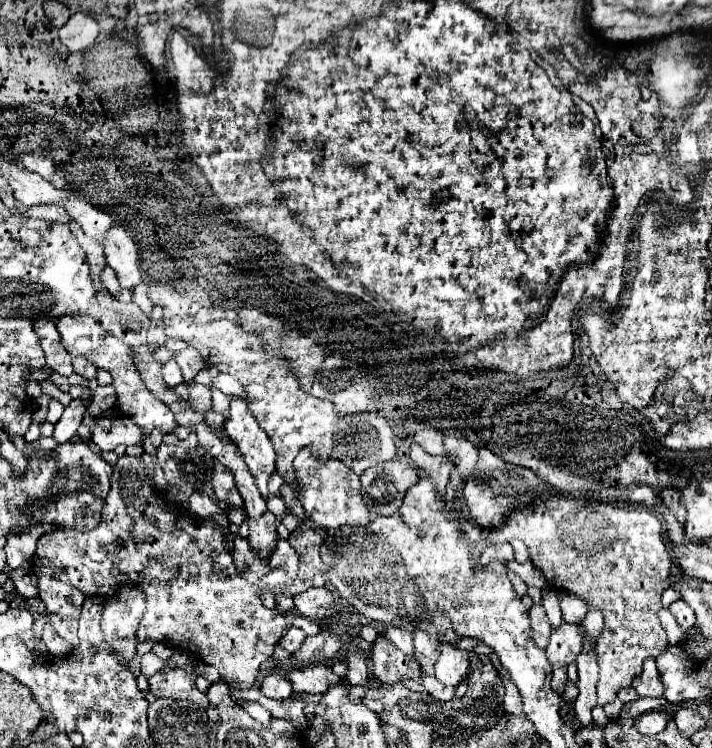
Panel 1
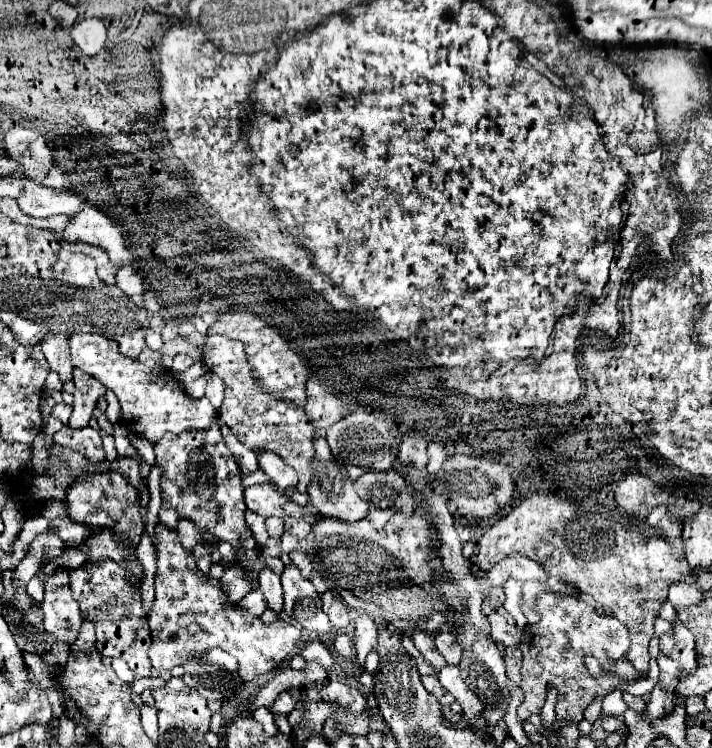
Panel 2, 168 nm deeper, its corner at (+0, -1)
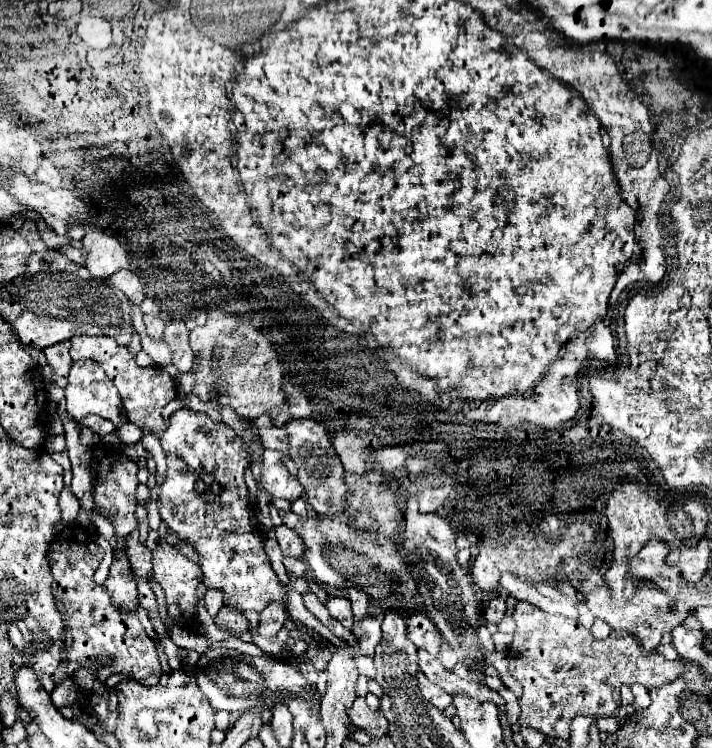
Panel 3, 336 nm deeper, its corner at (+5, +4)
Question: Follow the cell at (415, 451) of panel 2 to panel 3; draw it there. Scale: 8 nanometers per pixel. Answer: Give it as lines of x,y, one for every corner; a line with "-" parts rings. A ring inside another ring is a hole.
384,447
375,451
375,465
385,473
395,473
397,470
406,470
404,467
407,453
401,447

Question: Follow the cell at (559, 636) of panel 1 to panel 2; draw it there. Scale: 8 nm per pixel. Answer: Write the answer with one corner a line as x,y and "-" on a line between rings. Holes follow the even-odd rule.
542,592
536,600
536,610
540,614
538,624
527,624
520,642
522,650
522,682
524,702
518,708
518,720
526,722
532,714
540,714
540,708
546,700
550,688
558,692
556,704
556,730
560,730
562,722
578,724
584,720
584,710
596,700
604,698
610,690
626,680
636,680
640,674
626,660
626,652
630,648
628,628
616,620
614,616
598,616
590,606
574,596
564,594
548,594
-
584,656
594,656
602,666
598,676
592,676
584,664

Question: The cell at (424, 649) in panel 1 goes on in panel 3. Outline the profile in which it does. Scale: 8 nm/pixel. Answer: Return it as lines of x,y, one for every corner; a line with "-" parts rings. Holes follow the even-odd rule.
413,615
407,621
407,629
409,629
409,639
415,643
415,647
429,651
431,655
439,653
439,645
441,645
441,633
439,629
433,625
431,619
427,619
425,615

